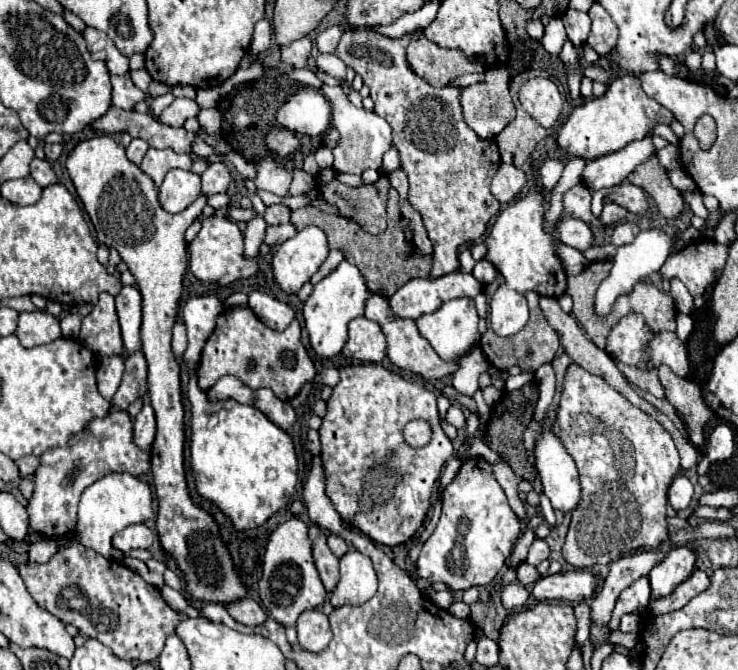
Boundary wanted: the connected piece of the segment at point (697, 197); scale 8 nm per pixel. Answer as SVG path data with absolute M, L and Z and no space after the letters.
M682 192L682 198L684 198L686 206L690 206L690 210L696 216L700 216L700 218L706 218L708 216L708 210L702 204L702 194L700 192Z

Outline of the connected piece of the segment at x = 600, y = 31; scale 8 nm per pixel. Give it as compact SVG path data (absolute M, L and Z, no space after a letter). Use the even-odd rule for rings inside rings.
M598 2L592 4L588 14L592 18L592 30L590 30L590 36L588 36L588 44L600 56L608 56L612 52L612 48L616 46L618 28L616 28L614 20L610 18L610 14Z

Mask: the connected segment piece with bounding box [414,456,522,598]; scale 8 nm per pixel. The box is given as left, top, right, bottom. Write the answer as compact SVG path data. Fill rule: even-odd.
M480 456L468 458L444 490L442 516L416 560L414 582L424 598L428 598L426 588L434 582L444 582L452 592L490 584L510 556L520 532L520 520L508 506L506 494L494 478L492 464Z

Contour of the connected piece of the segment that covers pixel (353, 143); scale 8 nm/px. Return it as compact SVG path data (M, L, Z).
M324 86L320 92L332 104L332 126L340 130L342 142L336 146L334 152L334 168L346 174L362 174L368 168L378 170L382 166L382 156L392 148L392 130L386 120L382 120L376 112L368 112L364 108L356 108L342 88L338 86Z

